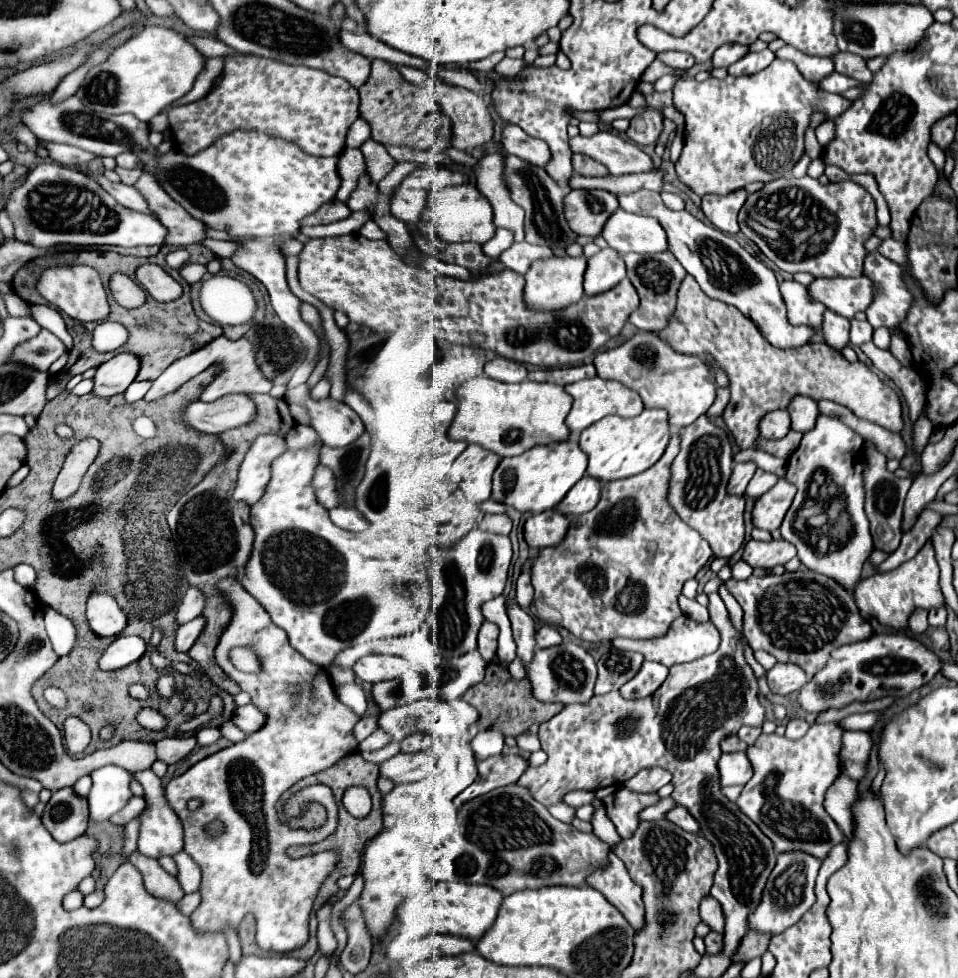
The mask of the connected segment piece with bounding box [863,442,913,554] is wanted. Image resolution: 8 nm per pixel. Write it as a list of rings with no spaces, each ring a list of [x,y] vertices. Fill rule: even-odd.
[[[865,442],[865,468],[863,468],[863,482],[865,482],[865,512],[871,522],[871,536],[875,550],[883,550],[887,554],[895,552],[901,542],[901,522],[903,522],[903,504],[905,496],[911,488],[909,478],[897,478],[893,472],[887,470],[887,458],[875,448],[875,444]]]

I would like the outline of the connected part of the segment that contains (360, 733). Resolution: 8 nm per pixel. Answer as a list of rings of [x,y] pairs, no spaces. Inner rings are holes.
[[[363,716],[363,718],[359,720],[359,724],[355,724],[355,728],[353,728],[355,740],[363,742],[375,728],[377,728],[377,718],[365,718],[365,716]]]

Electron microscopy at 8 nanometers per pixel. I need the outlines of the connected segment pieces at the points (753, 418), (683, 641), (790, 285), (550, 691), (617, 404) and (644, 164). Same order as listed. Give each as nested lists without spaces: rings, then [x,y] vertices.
[[[685,276],[679,288],[677,308],[657,336],[675,352],[703,358],[711,354],[725,370],[731,384],[731,398],[723,412],[723,420],[741,448],[753,446],[759,436],[757,424],[761,416],[773,410],[785,410],[795,394],[813,400],[825,398],[851,408],[855,416],[885,430],[897,434],[903,430],[903,412],[897,392],[883,384],[865,364],[847,362],[839,352],[827,348],[823,342],[809,342],[797,348],[771,346],[749,318],[745,318],[735,306],[709,298],[699,284],[695,284],[693,276]]]
[[[679,616],[671,622],[669,630],[665,636],[661,638],[651,638],[651,640],[629,640],[629,638],[617,638],[615,646],[625,646],[625,650],[635,650],[641,652],[645,656],[645,660],[653,660],[653,662],[661,662],[663,666],[673,666],[673,664],[681,664],[681,662],[691,662],[695,658],[707,656],[711,652],[715,652],[715,648],[719,646],[719,632],[711,622],[695,622],[689,616]]]
[[[795,280],[789,282],[781,282],[781,296],[783,302],[787,306],[787,318],[793,326],[809,326],[815,330],[815,334],[821,332],[823,326],[823,304],[811,304],[811,300],[807,300],[807,286],[797,284]]]
[[[561,642],[559,646],[537,650],[533,660],[529,662],[529,680],[533,686],[533,694],[541,702],[587,702],[593,696],[593,686],[597,678],[597,666],[593,656],[575,642]]]
[[[595,376],[595,378],[589,378],[589,380],[579,380],[579,382],[567,384],[565,392],[573,398],[571,412],[565,420],[573,436],[577,436],[579,432],[583,432],[585,428],[589,428],[591,424],[595,424],[597,420],[601,420],[609,414],[629,418],[629,416],[637,416],[639,412],[643,412],[643,402],[641,402],[639,394],[629,390],[627,386],[623,386],[621,382],[615,382],[615,380],[603,380],[603,378]]]
[[[599,132],[591,138],[575,136],[571,138],[571,150],[591,156],[593,160],[605,164],[613,176],[655,172],[655,162],[637,144],[627,142],[611,132]]]

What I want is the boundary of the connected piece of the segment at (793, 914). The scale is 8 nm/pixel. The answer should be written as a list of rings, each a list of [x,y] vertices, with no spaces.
[[[783,852],[777,856],[777,866],[773,868],[767,888],[763,890],[763,900],[755,912],[751,912],[751,928],[755,926],[775,926],[773,930],[759,930],[759,932],[773,932],[779,934],[795,924],[813,904],[815,904],[815,880],[821,868],[821,860],[807,854],[807,852]]]

